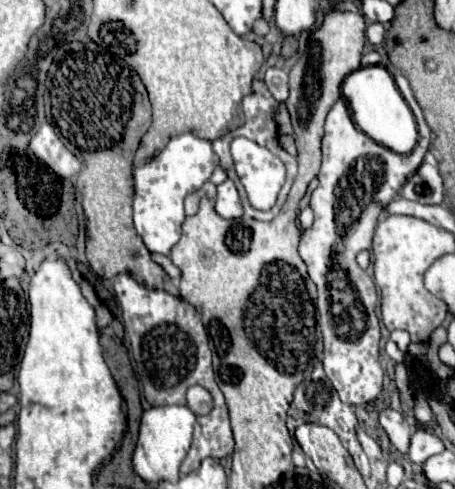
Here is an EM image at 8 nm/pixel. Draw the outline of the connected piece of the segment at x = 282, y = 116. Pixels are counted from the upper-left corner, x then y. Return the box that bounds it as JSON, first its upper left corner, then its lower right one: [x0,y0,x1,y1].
[276,104,292,134]

